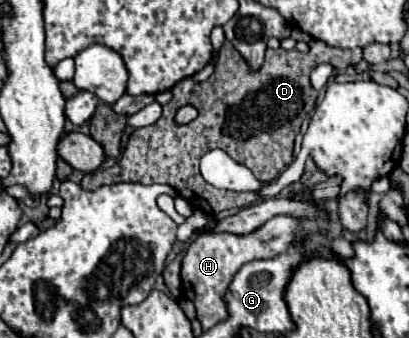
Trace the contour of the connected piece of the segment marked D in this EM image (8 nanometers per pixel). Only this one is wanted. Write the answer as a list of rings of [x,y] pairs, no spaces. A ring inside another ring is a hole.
[[[225,41],[221,55],[215,65],[215,73],[203,81],[195,83],[191,77],[179,81],[171,89],[173,99],[163,107],[163,115],[157,123],[149,127],[135,129],[125,145],[121,159],[109,167],[87,173],[81,179],[83,189],[97,189],[99,185],[111,185],[115,181],[139,181],[143,185],[167,183],[179,195],[183,195],[189,205],[201,209],[209,215],[219,215],[231,209],[243,209],[259,201],[255,193],[237,193],[227,189],[217,189],[209,185],[199,173],[199,159],[211,149],[225,149],[235,161],[247,165],[261,183],[273,181],[283,167],[293,161],[293,141],[307,119],[309,111],[315,107],[317,91],[309,85],[309,73],[313,67],[331,61],[355,61],[363,59],[363,49],[337,49],[323,41],[311,41],[309,53],[299,53],[297,49],[267,49],[265,65],[259,71],[251,71],[237,49]],[[235,75],[241,85],[237,91],[223,91],[223,81]],[[195,105],[199,117],[189,125],[175,125],[173,117],[179,107]]]

